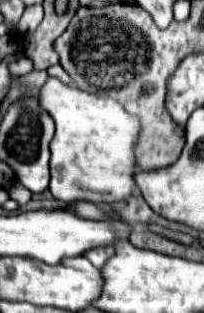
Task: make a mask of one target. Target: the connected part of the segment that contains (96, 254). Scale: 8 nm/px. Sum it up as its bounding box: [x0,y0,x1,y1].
[85,248,115,268]

